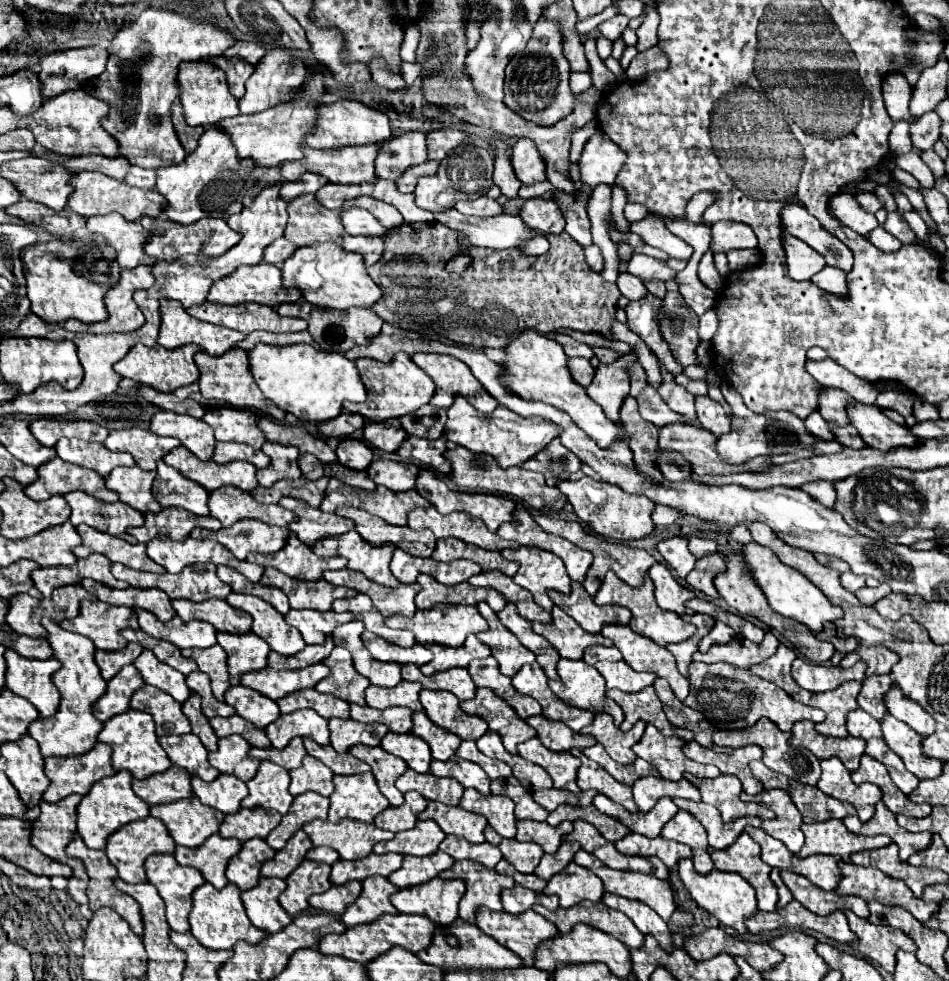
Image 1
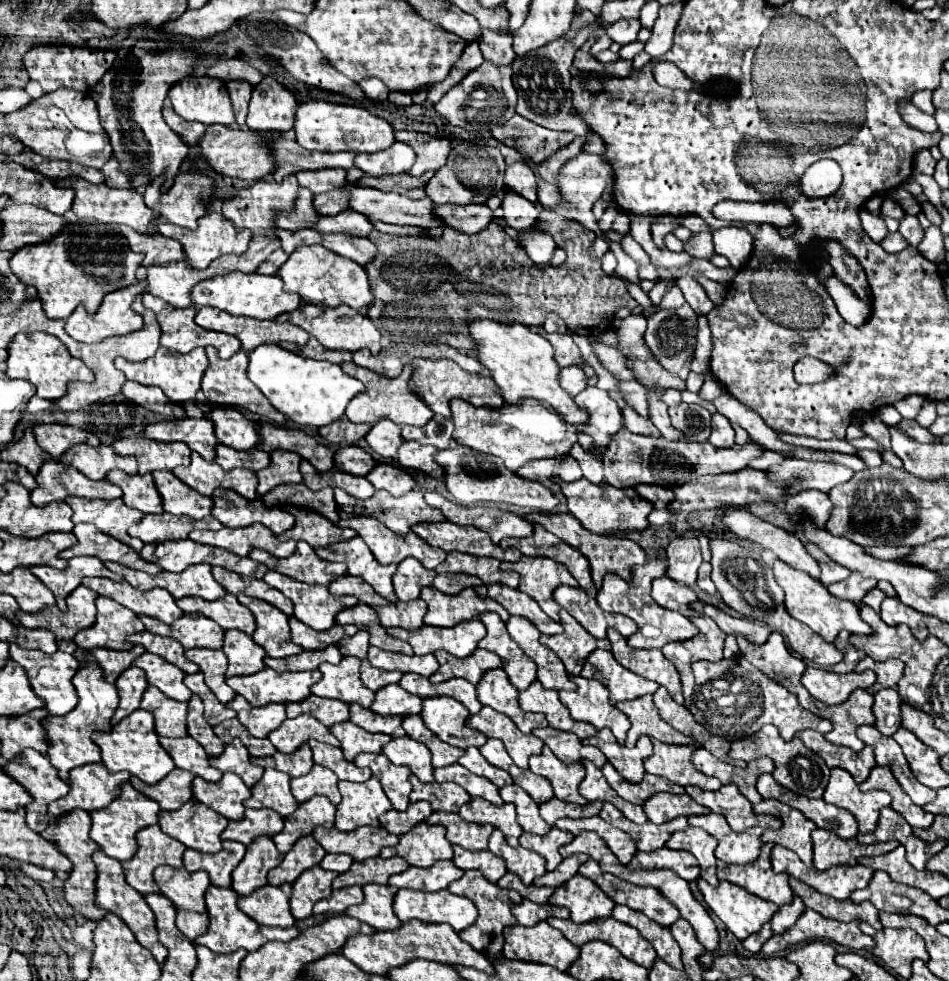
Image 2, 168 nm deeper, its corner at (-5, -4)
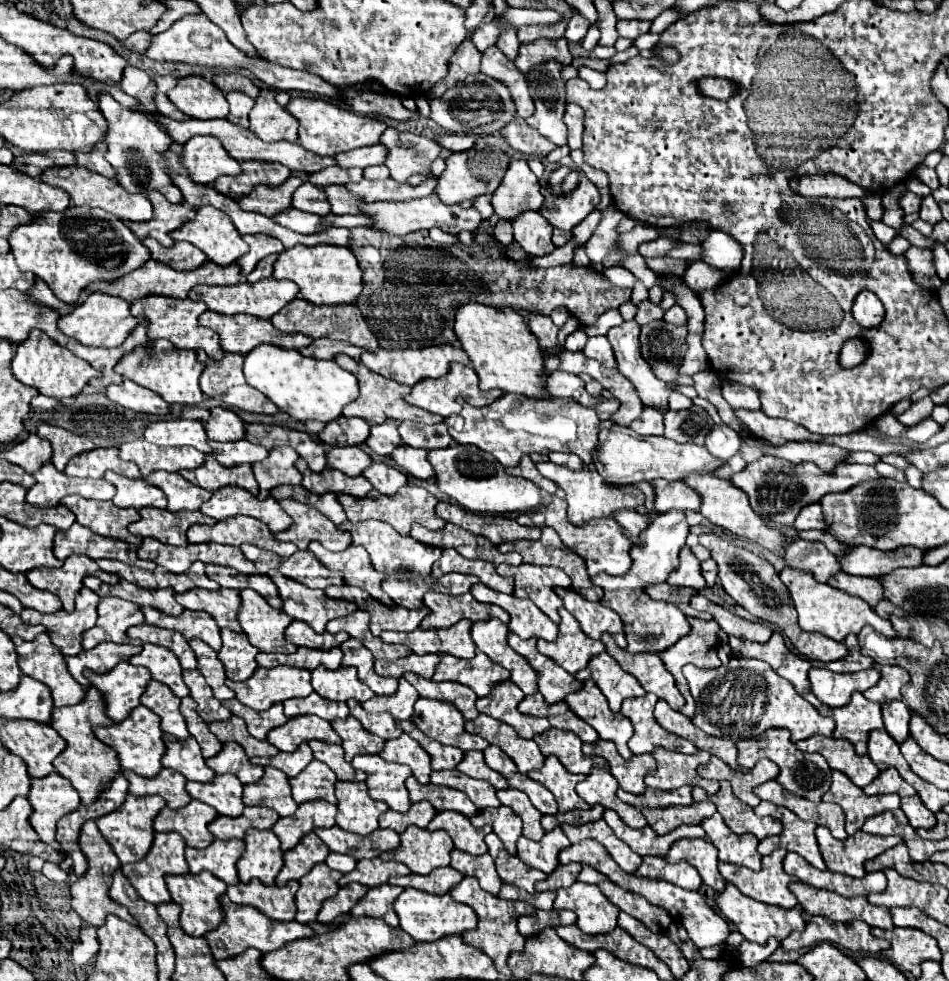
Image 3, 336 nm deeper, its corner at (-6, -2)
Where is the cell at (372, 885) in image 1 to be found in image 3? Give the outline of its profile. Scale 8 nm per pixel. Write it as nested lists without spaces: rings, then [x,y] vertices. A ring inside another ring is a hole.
[[[378,885],[378,887],[370,887],[366,897],[360,899],[358,905],[352,907],[350,915],[352,917],[376,917],[386,921],[390,927],[398,927],[398,915],[394,913],[394,901],[396,897],[402,893],[402,887],[394,887],[394,885]]]

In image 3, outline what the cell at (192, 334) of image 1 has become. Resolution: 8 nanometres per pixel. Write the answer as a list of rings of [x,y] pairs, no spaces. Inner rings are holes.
[[[148,295],[146,299],[138,299],[132,303],[132,315],[138,317],[140,313],[148,321],[148,337],[150,339],[168,339],[178,349],[204,349],[210,357],[222,359],[224,351],[220,347],[220,337],[202,327],[198,323],[198,317],[206,311],[206,305],[202,301],[190,301],[190,299],[174,299],[174,297],[162,297],[162,295]]]

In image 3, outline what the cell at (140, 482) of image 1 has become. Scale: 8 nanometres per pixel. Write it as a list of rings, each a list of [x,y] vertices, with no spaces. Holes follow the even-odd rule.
[[[106,471],[104,479],[116,487],[112,501],[118,507],[130,507],[130,503],[162,503],[162,507],[166,507],[164,491],[146,479],[130,479],[114,471]]]

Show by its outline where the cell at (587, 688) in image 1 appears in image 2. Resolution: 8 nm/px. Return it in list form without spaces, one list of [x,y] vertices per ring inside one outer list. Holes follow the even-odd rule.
[[[571,677],[577,685],[575,691],[561,691],[561,703],[569,709],[571,717],[577,721],[591,723],[597,729],[611,729],[617,743],[623,743],[629,731],[629,719],[609,703],[609,691],[593,679]]]

